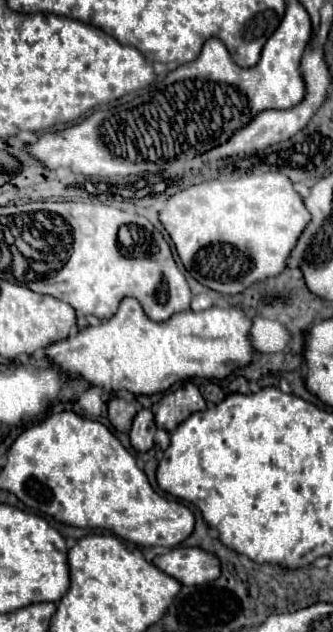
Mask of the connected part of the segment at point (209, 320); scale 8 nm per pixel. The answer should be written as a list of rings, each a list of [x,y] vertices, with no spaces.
[[[124,297],[110,319],[50,343],[46,347],[46,357],[68,377],[82,377],[94,387],[152,395],[168,391],[174,383],[190,377],[224,379],[234,369],[246,367],[254,353],[248,341],[248,329],[250,317],[238,307],[210,307],[200,313],[182,311],[168,321],[156,323],[146,317],[142,305],[134,297]]]

